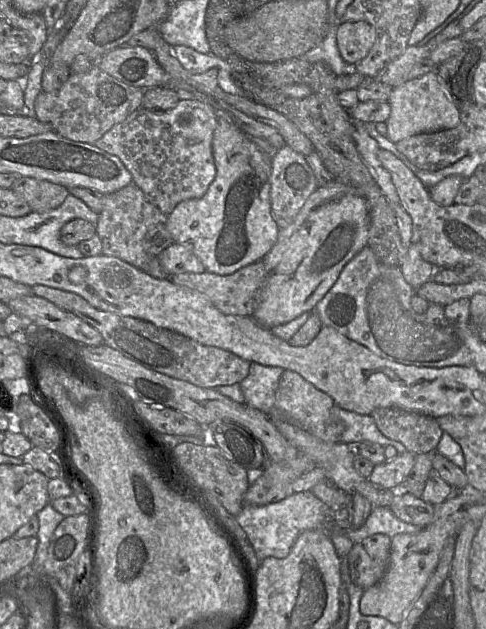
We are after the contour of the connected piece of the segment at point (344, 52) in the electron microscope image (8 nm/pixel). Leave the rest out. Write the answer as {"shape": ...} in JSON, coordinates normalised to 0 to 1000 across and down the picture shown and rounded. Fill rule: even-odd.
{"shape":[[[751,33],[700,35],[691,46],[693,73],[706,95],[733,102],[749,94],[774,62],[765,40]]]}

